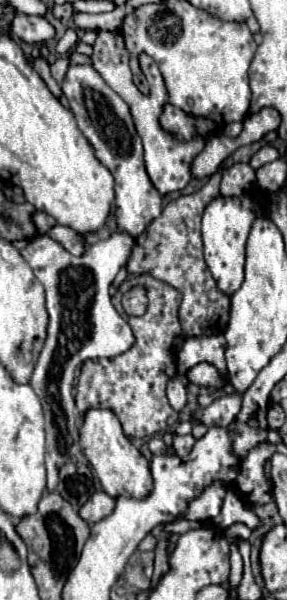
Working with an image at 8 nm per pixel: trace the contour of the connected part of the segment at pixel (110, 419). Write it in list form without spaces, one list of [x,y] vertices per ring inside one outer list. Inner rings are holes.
[[[89,409],[83,417],[83,425],[79,429],[79,447],[83,455],[89,459],[91,467],[95,469],[103,489],[111,497],[145,497],[151,491],[151,471],[149,461],[137,451],[137,447],[127,439],[121,429],[117,415],[111,409]]]

